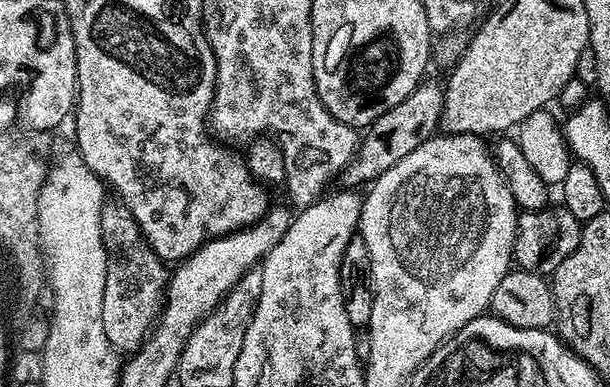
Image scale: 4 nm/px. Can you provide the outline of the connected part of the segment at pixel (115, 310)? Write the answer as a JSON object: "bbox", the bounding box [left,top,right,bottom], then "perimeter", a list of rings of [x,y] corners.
{"bbox":[102,203,168,355],"perimeter":[[[121,203],[102,206],[102,242],[106,248],[106,278],[104,279],[104,303],[102,304],[102,322],[104,335],[112,348],[119,354],[130,355],[142,348],[142,342],[150,336],[159,313],[162,312],[164,294],[168,284],[168,265],[152,251],[142,229],[133,215]]]}

